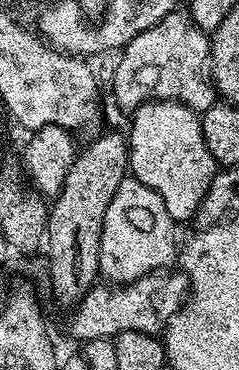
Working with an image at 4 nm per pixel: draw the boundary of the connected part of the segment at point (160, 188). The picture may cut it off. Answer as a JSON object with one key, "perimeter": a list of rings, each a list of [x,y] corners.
{"perimeter":[[[146,100],[131,113],[130,120],[132,129],[127,129],[126,139],[131,179],[150,186],[166,202],[172,220],[191,221],[218,171],[216,159],[204,141],[200,116],[173,100]]]}

